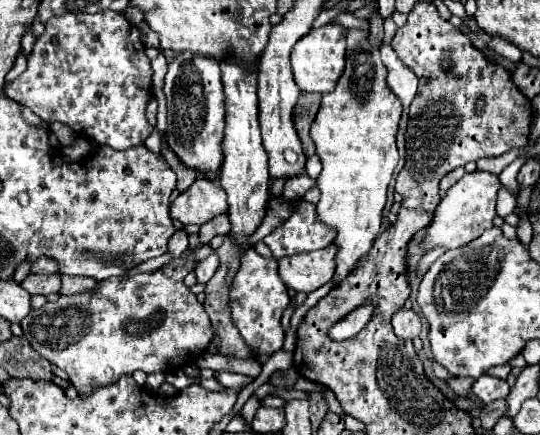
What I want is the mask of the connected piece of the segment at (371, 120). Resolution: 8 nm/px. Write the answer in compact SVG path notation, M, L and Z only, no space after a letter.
M347 29L345 71L335 89L323 93L321 109L311 127L311 139L323 163L323 171L317 177L317 187L321 191L317 219L335 229L335 285L355 269L357 261L369 253L379 235L387 203L387 185L399 161L395 135L401 119L401 103L389 91L385 83L387 69L381 63L379 47L371 45L367 35L367 31Z

